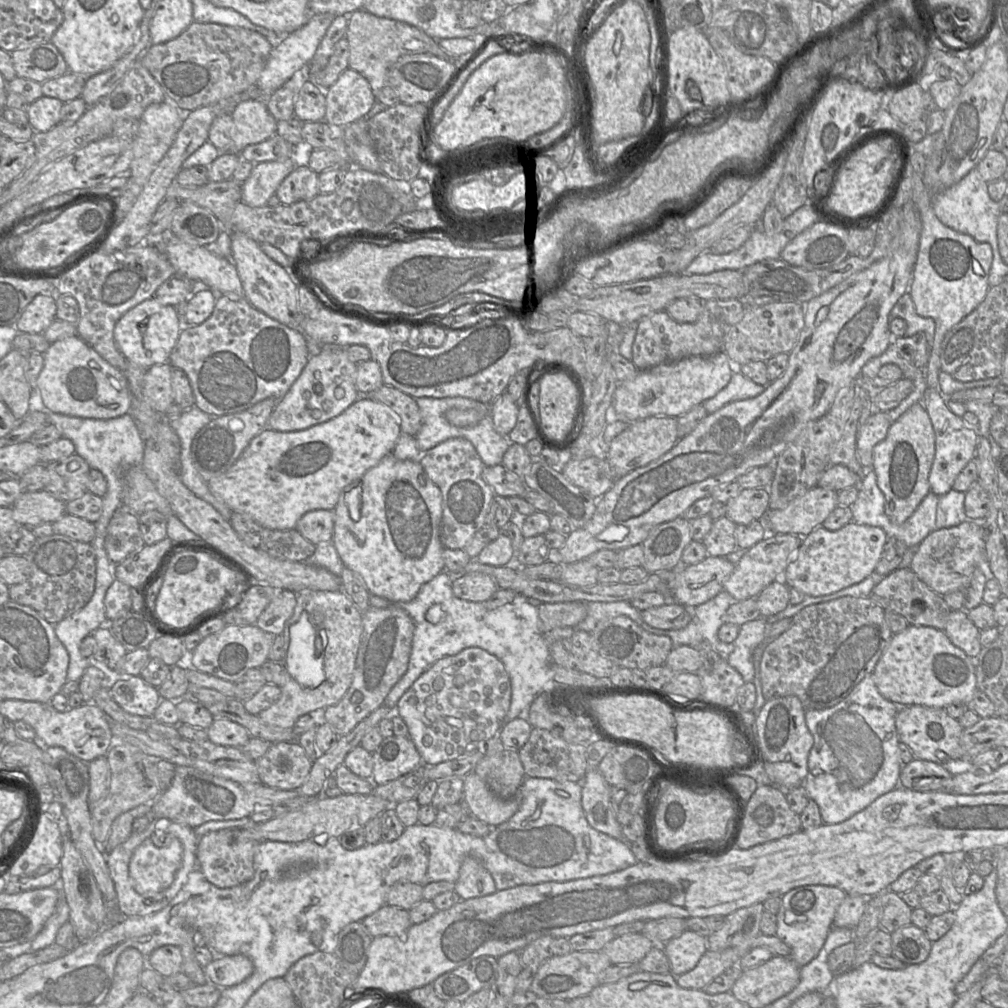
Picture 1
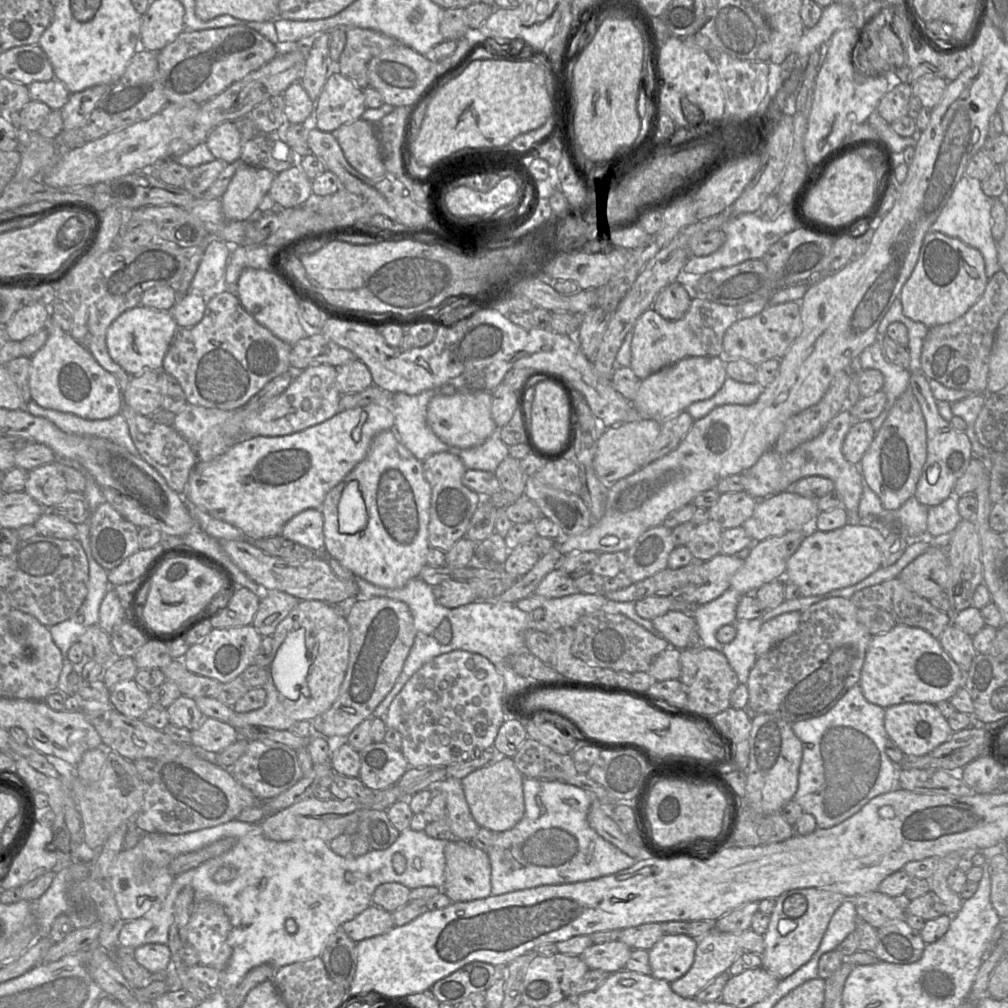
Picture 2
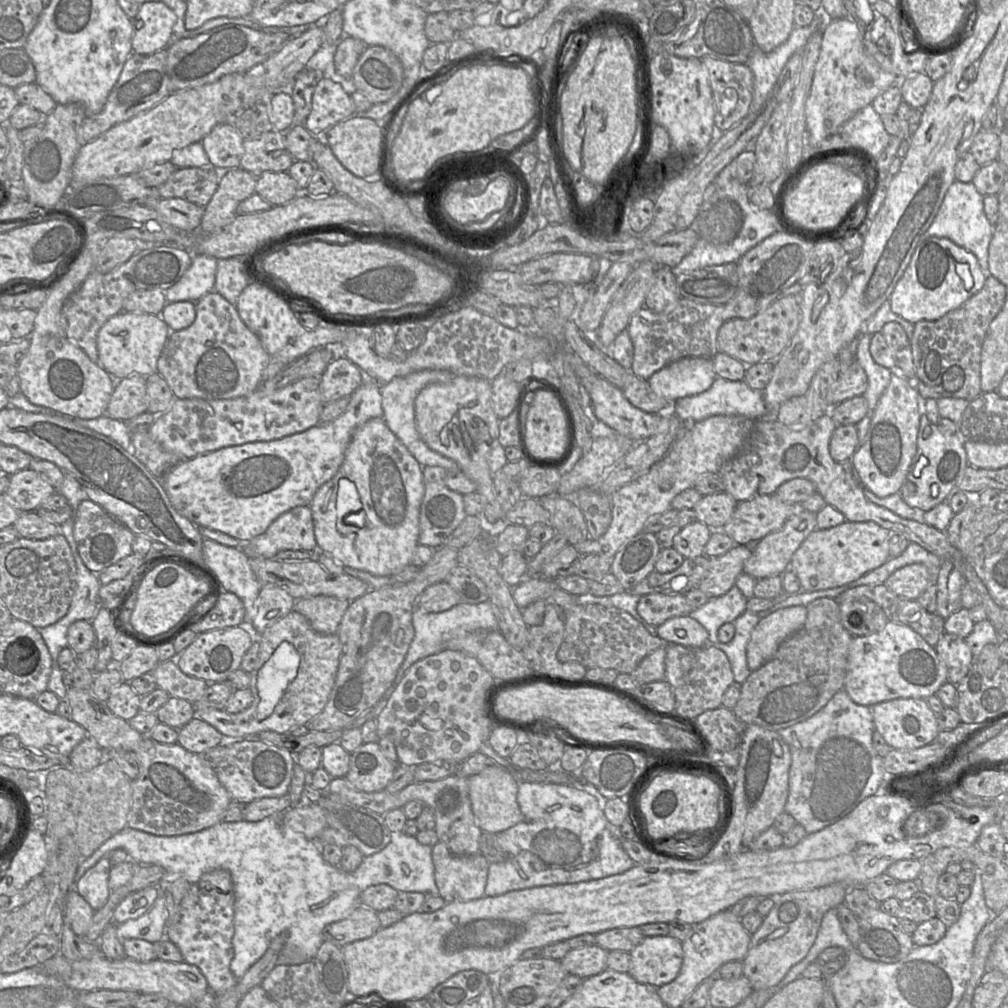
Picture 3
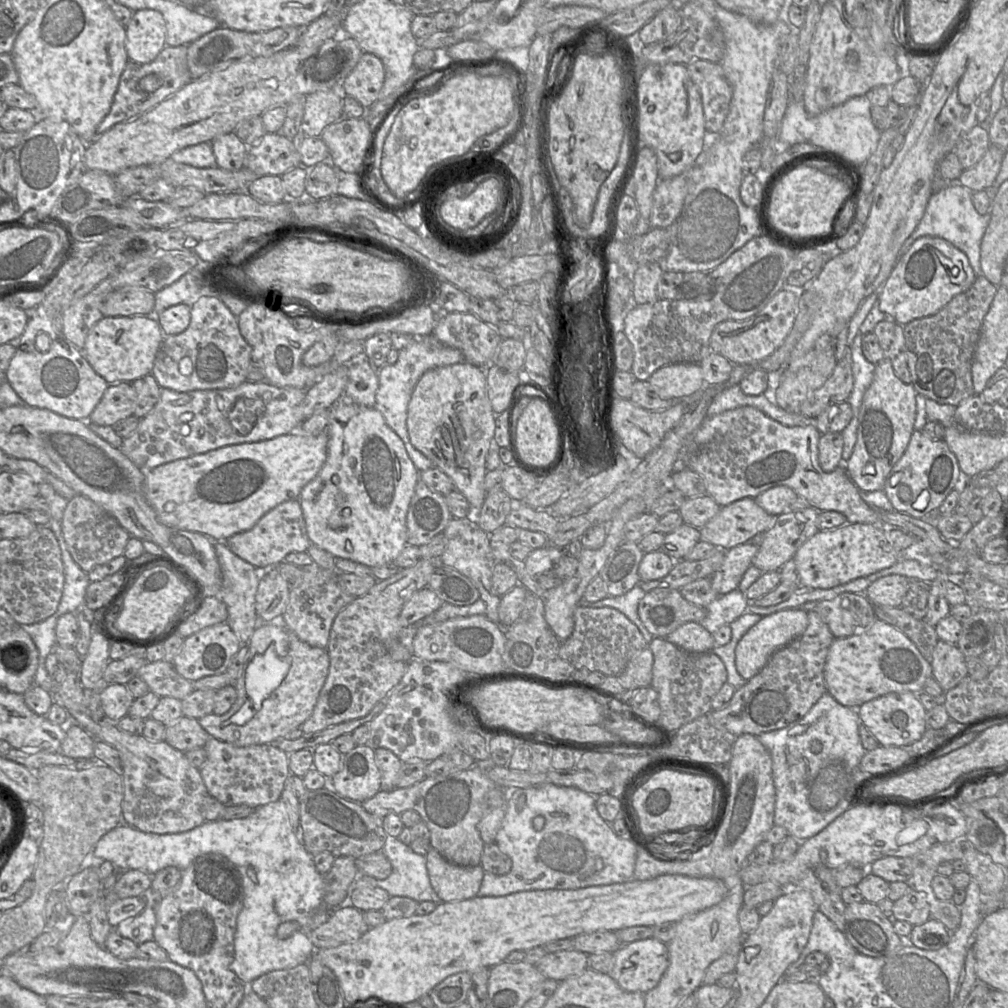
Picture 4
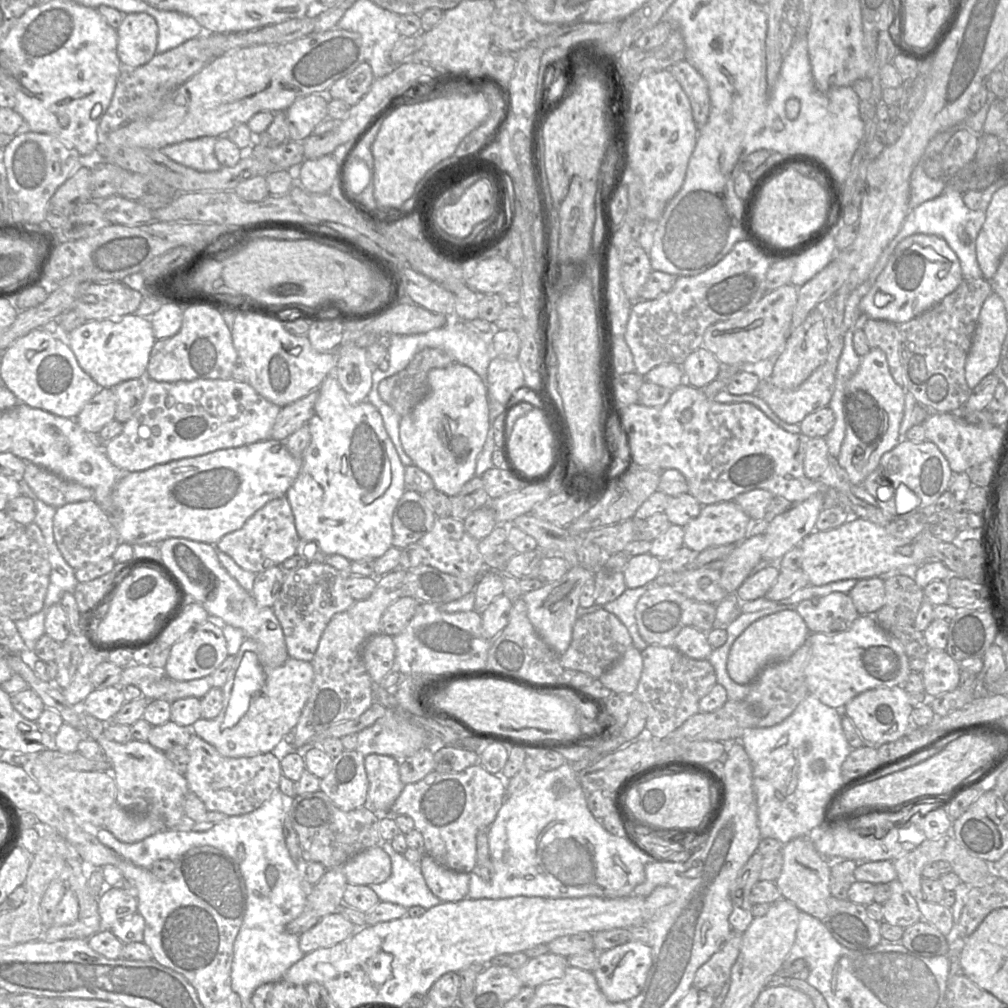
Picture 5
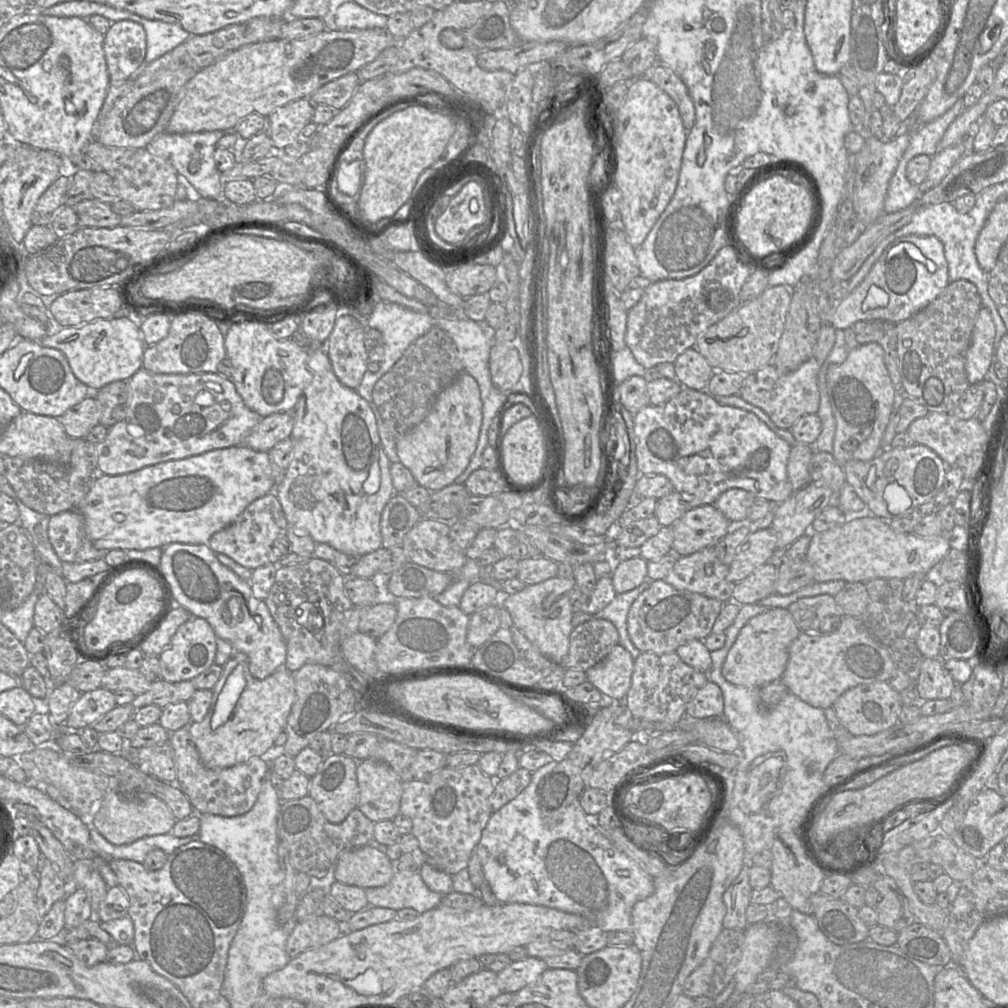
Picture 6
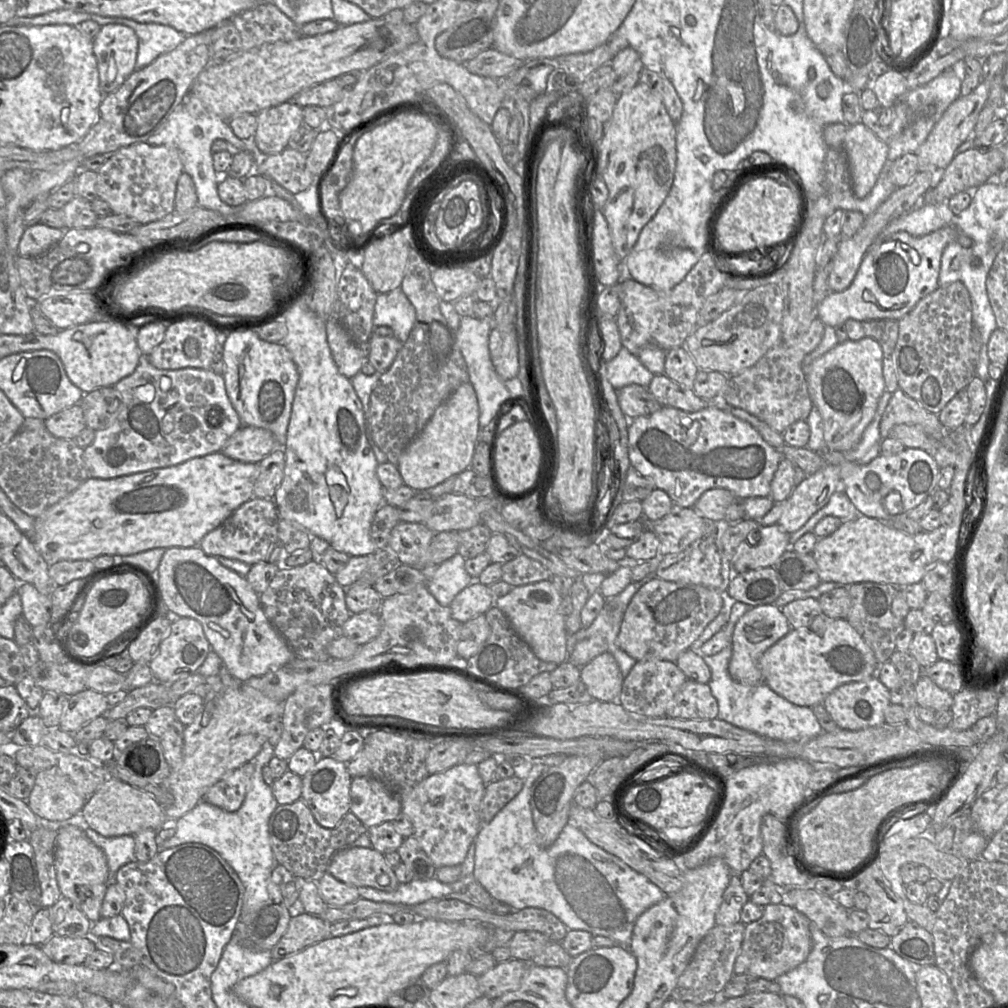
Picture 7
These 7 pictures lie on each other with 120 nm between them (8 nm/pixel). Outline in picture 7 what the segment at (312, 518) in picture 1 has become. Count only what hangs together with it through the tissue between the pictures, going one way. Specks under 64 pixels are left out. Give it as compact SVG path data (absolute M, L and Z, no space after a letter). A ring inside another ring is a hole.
M253 497L236 509L221 525L206 534L199 547L208 555L254 565L281 562L284 549L278 537L279 514L273 499Z

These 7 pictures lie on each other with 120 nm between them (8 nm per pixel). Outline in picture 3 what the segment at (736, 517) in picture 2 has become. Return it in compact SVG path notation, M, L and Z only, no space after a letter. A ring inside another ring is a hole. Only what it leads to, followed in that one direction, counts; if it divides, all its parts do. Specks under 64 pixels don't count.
M726 492L703 495L692 508L697 520L712 530L719 530L730 520L738 502Z

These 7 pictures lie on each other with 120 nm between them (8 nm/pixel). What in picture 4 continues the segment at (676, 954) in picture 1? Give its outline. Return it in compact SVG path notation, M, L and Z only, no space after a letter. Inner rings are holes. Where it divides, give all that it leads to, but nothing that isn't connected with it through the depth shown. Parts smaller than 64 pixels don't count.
M652 937L622 945L613 954L614 967L609 975L627 992L649 992L658 985L669 966L667 944Z

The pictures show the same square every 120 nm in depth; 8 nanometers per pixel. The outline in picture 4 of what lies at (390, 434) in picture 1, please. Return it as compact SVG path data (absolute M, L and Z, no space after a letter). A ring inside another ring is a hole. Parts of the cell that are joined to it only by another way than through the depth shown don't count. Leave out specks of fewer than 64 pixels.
M365 352L341 366L348 367L348 383L344 396L355 404L374 407L378 390L378 369L370 364ZM326 429L326 431L317 436L285 434L273 439L263 440L259 442L224 446L215 450L208 451L206 453L197 454L188 458L168 462L151 470L145 471L144 494L148 503L154 509L159 521L162 524L179 530L204 534L217 542L225 542L227 539L238 533L250 530L252 527L254 527L254 525L259 521L262 516L264 516L268 511L270 511L277 505L289 500L298 500L303 487L312 479L314 479L322 468L327 457L327 443L328 434Z

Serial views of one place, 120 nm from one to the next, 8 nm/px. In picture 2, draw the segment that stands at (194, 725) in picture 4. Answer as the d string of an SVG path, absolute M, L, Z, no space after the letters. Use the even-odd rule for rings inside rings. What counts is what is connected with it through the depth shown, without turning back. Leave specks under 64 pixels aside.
M204 718L200 727L191 731L191 745L218 753L240 738L234 727L215 718Z

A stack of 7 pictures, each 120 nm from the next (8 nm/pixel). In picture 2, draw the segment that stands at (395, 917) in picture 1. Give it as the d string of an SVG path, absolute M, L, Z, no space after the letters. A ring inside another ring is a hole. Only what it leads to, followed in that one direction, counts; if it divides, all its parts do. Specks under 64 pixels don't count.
M372 904L354 919L342 924L339 929L353 941L359 942L382 935L394 926L392 913Z

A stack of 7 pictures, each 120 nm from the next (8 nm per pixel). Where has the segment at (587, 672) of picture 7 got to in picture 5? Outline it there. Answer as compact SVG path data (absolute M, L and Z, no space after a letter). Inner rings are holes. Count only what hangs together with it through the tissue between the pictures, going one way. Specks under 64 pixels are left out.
M629 647L623 656L598 679L615 694L631 694L637 689L642 670L641 651L635 647Z

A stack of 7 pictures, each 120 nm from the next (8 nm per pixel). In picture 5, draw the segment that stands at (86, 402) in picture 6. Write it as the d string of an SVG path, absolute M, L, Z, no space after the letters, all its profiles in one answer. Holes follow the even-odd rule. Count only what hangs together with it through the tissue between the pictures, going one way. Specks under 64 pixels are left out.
M102 388L76 417L78 425L88 434L98 432L115 419L116 396L112 388Z

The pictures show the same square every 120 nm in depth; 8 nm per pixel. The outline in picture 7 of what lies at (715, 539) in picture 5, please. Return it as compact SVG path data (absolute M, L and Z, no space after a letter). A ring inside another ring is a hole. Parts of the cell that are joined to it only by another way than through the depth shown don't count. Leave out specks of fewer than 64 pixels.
M677 505L664 517L646 522L646 529L654 532L659 539L660 557L685 550L705 533L706 527L707 520L693 507Z

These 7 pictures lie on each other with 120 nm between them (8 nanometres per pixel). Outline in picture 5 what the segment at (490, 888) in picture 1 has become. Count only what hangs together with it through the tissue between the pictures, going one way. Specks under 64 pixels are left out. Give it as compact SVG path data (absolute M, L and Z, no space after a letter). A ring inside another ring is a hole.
M423 855L420 869L428 888L441 902L458 902L468 897L469 873L450 870L428 855Z

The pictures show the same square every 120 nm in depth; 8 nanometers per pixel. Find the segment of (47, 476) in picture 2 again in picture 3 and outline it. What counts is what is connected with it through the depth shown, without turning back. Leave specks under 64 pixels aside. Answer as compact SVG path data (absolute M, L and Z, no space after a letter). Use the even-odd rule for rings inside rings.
M27 468L10 475L4 495L20 512L29 512L54 493L55 488L42 475Z

